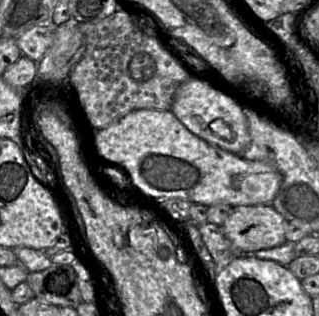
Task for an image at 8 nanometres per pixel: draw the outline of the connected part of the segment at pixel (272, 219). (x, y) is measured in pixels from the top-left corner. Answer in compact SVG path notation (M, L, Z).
M243 205L233 207L232 213L222 224L226 237L244 254L254 254L261 249L269 249L284 244L284 217L271 205Z

